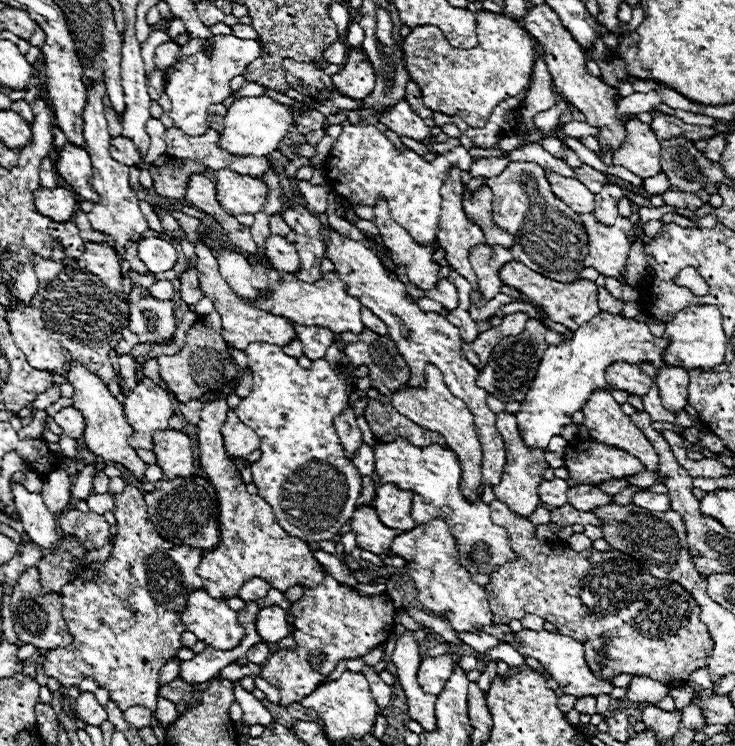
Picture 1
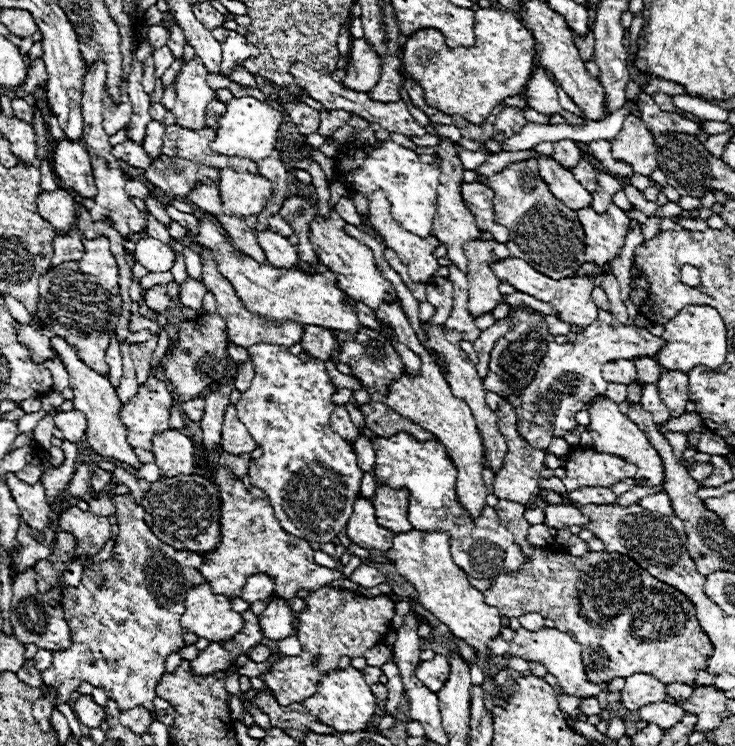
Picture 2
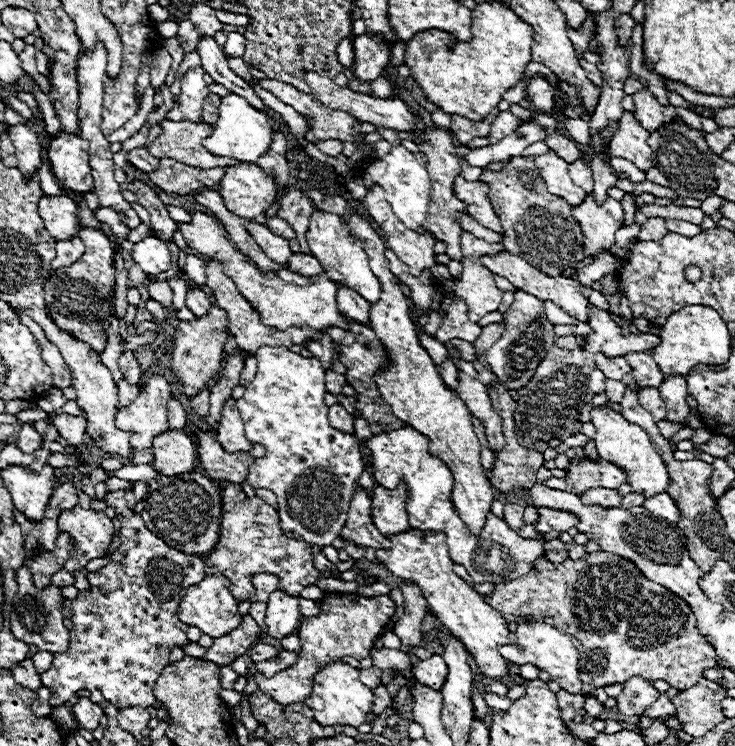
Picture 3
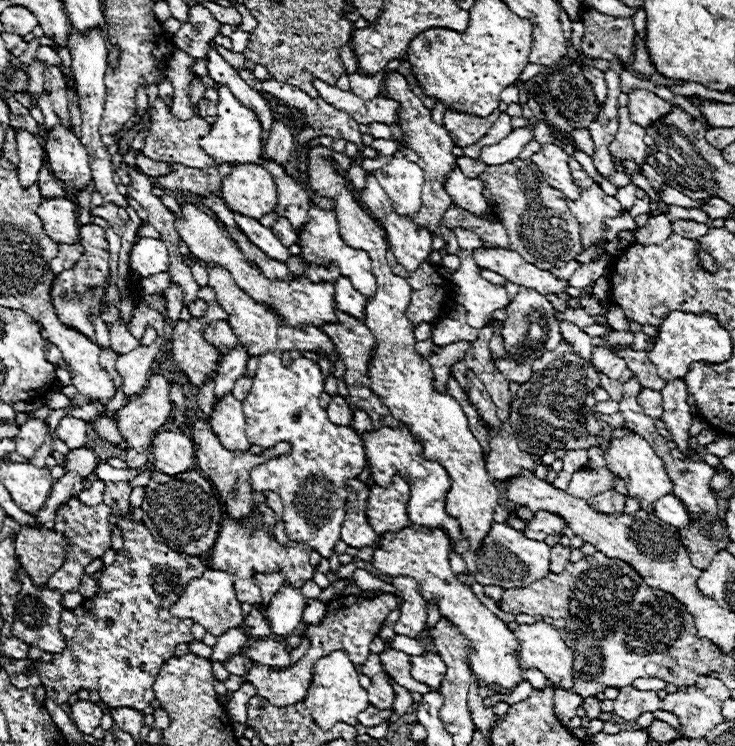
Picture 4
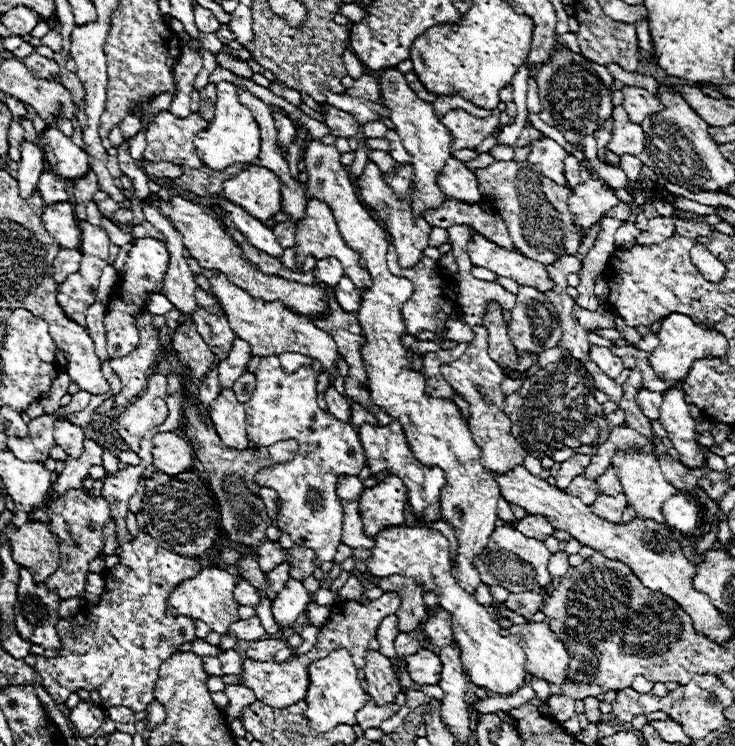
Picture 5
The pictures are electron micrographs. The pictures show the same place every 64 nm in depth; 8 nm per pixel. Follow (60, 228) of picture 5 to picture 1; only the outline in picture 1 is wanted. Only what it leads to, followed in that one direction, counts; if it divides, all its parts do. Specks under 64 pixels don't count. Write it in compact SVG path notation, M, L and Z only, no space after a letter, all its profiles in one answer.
M38 188L34 192L34 204L42 216L52 218L54 222L66 222L78 208L74 192L66 188Z

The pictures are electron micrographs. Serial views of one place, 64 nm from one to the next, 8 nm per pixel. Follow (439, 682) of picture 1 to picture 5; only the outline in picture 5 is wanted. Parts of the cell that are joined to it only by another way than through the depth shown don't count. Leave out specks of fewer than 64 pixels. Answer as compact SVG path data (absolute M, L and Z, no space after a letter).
M422 648L416 654L406 656L406 664L408 664L408 672L410 678L418 684L438 684L440 682L440 672L442 672L442 662L440 656Z

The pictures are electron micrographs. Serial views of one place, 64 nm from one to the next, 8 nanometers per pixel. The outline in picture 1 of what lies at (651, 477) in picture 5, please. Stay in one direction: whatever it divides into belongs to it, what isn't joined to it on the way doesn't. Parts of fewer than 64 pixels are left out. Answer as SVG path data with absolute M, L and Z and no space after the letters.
M596 388L594 394L590 394L586 406L582 406L584 412L584 426L588 428L592 438L598 438L598 442L606 442L608 446L618 446L620 450L626 450L628 454L634 454L640 462L644 462L646 470L658 472L658 456L652 448L652 444L646 440L646 436L640 432L640 428L626 416L620 408L620 404L614 400L610 390Z

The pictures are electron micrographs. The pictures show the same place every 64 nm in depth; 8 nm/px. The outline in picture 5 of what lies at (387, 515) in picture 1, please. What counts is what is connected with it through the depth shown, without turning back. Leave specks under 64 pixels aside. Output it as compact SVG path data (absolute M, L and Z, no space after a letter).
M388 476L384 482L366 488L360 498L362 522L366 534L376 536L386 526L404 526L404 508L408 502L408 488L398 476Z

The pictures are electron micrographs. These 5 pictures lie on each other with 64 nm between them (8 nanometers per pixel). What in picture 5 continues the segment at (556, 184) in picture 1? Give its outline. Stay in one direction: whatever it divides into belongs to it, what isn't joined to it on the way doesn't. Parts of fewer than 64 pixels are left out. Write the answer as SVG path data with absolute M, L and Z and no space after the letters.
M550 138L530 142L530 146L532 154L528 156L528 162L538 166L538 170L542 170L542 174L546 174L552 182L570 188L564 176L564 158L568 156L568 152Z

